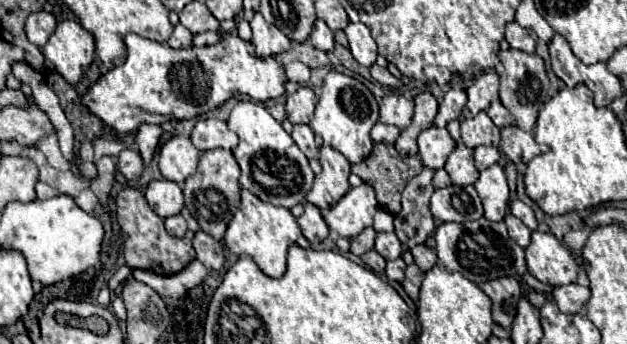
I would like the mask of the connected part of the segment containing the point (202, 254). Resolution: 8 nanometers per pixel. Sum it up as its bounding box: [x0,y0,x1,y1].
[192,232,224,270]

